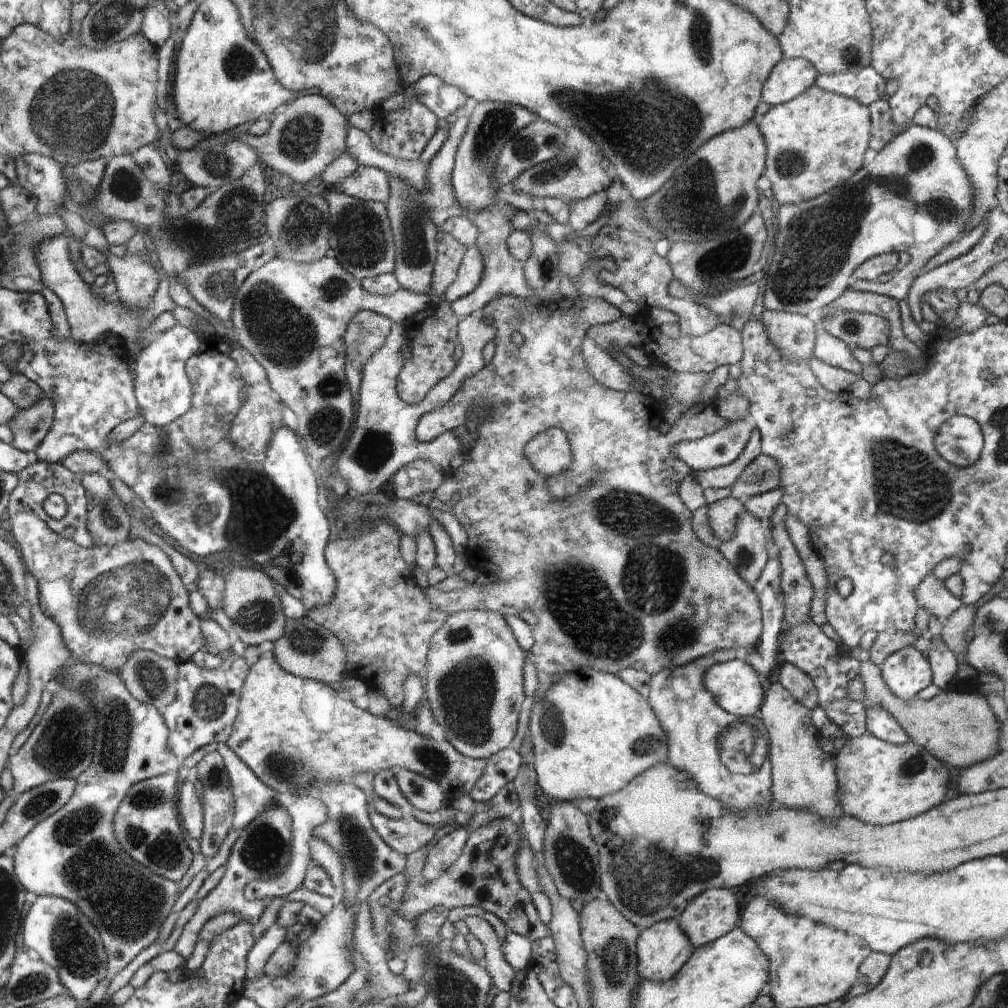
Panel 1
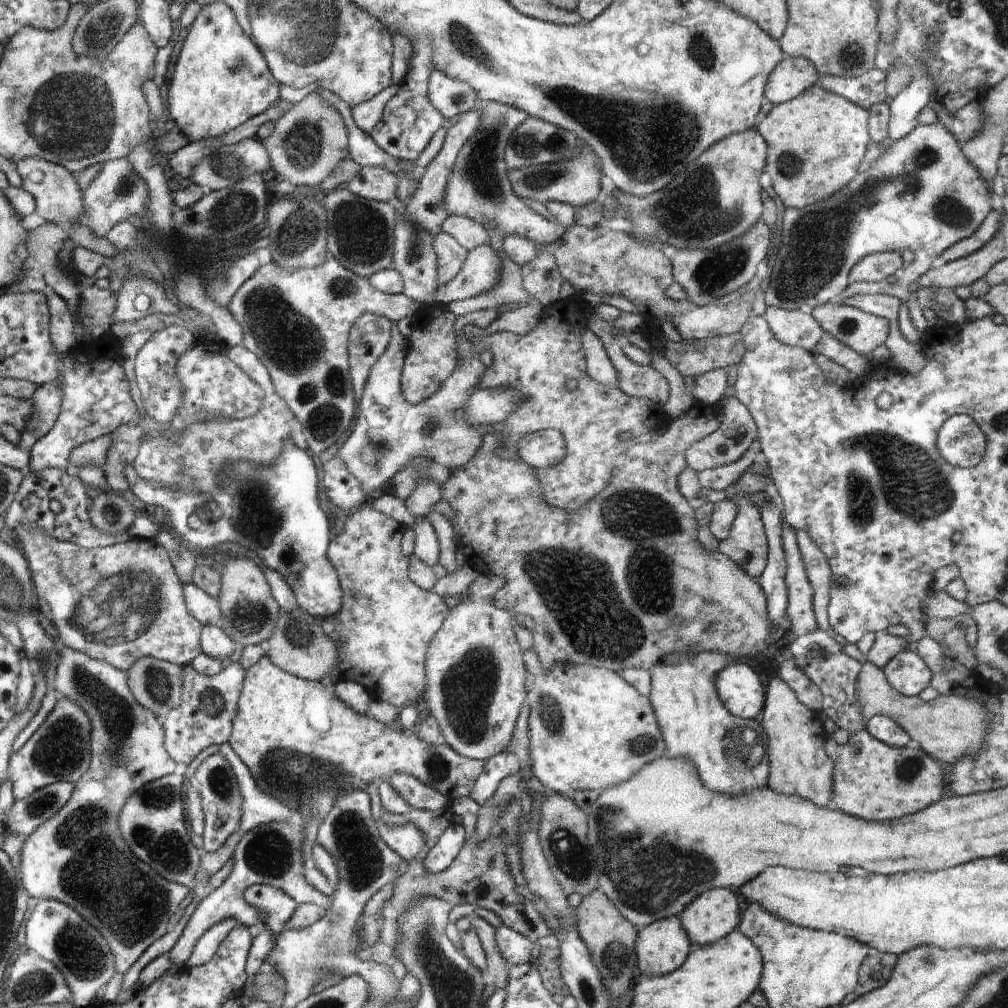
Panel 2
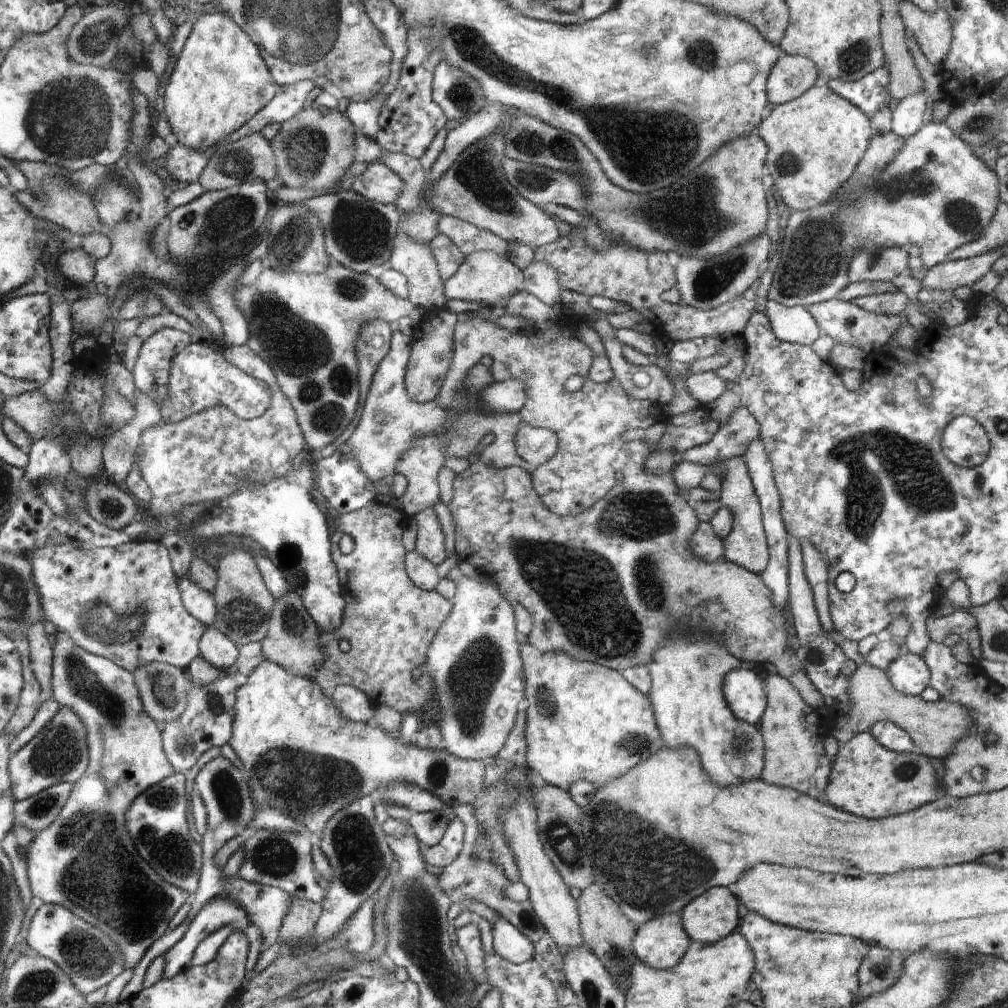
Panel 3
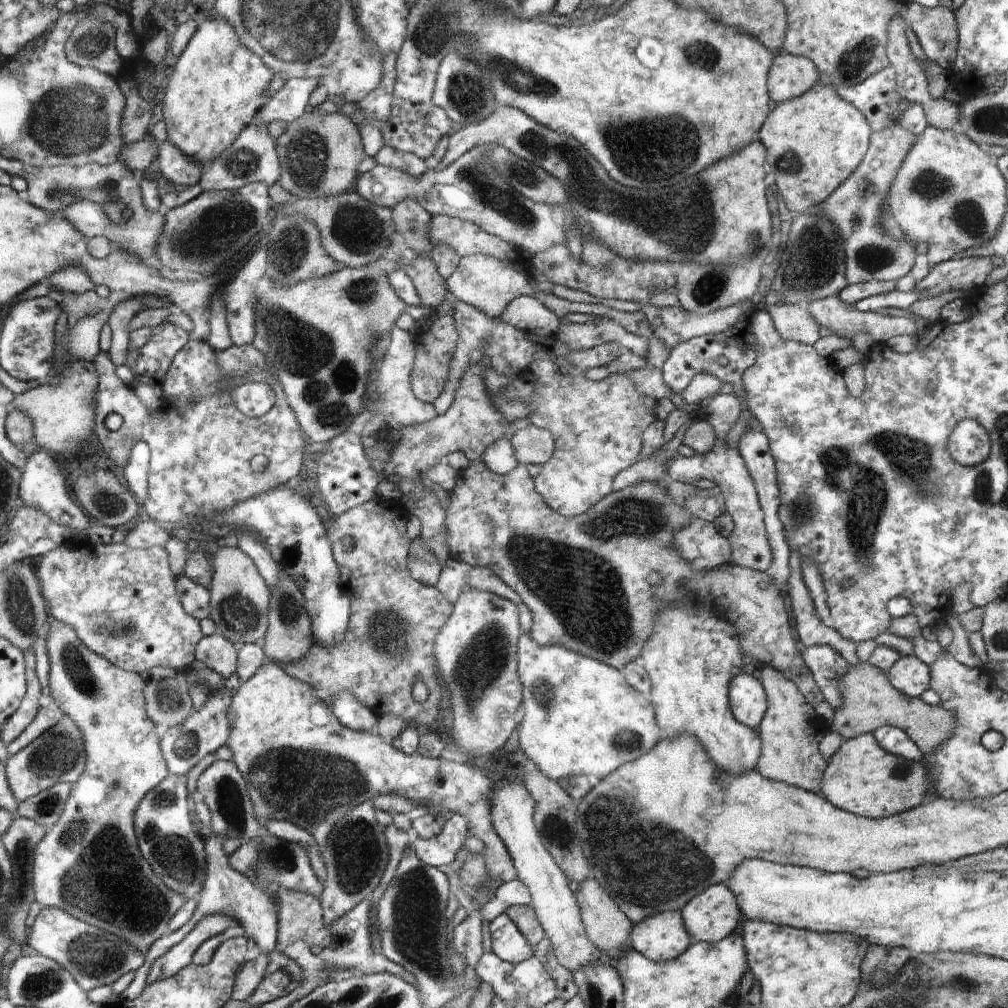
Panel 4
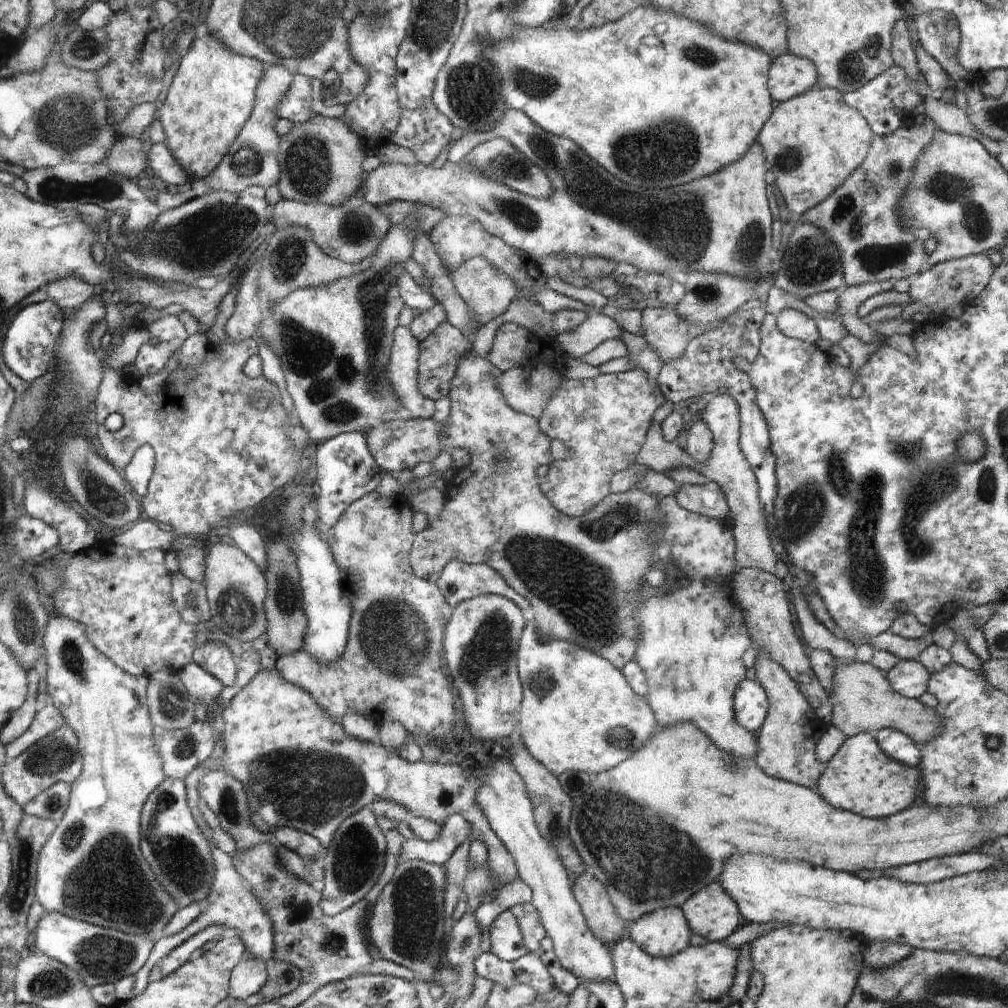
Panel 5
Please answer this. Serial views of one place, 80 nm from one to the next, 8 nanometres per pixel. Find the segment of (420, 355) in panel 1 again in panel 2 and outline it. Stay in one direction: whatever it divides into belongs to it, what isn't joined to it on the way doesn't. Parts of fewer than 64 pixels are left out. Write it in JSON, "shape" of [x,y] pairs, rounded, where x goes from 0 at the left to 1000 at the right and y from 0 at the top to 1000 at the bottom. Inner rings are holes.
{"shape":[[[563,299],[540,304],[534,322],[522,331],[512,332],[497,327],[494,330],[484,329],[484,331],[478,331],[474,337],[470,335],[470,339],[464,339],[457,330],[453,331],[451,329],[449,323],[451,314],[447,313],[443,303],[428,302],[420,304],[420,307],[415,308],[409,317],[410,319],[407,321],[409,331],[407,331],[404,338],[405,353],[402,355],[398,372],[398,388],[401,389],[402,396],[406,400],[413,402],[430,393],[452,366],[453,357],[462,355],[470,347],[474,352],[480,347],[486,347],[490,354],[490,360],[485,365],[481,365],[481,371],[478,371],[473,383],[470,383],[470,388],[493,385],[502,389],[503,385],[510,385],[518,391],[518,395],[514,399],[514,405],[497,419],[502,425],[492,427],[490,422],[482,424],[481,436],[478,438],[477,445],[473,447],[473,451],[460,464],[454,466],[451,470],[447,470],[438,482],[433,480],[431,476],[417,476],[413,480],[415,484],[409,486],[409,490],[402,497],[393,494],[393,492],[379,491],[367,499],[377,510],[385,511],[386,514],[398,519],[403,525],[409,525],[409,522],[417,517],[419,513],[423,513],[438,495],[441,495],[450,507],[452,524],[456,528],[456,541],[470,544],[470,548],[474,548],[478,552],[478,556],[484,560],[484,563],[501,576],[501,581],[496,583],[492,590],[493,602],[504,605],[510,611],[512,609],[526,611],[532,617],[532,622],[528,626],[529,639],[527,645],[530,645],[542,665],[548,665],[554,659],[556,661],[558,659],[560,661],[567,659],[569,661],[591,661],[615,669],[620,664],[625,663],[647,665],[663,653],[675,652],[676,649],[692,649],[698,646],[724,649],[730,655],[746,653],[746,651],[752,651],[762,641],[760,635],[766,627],[762,611],[762,591],[758,589],[750,575],[740,569],[738,563],[731,562],[726,555],[716,550],[716,548],[712,546],[704,548],[704,546],[700,546],[700,542],[696,542],[695,536],[690,534],[691,514],[688,514],[689,506],[685,504],[687,500],[683,500],[680,492],[673,488],[673,474],[676,474],[676,470],[684,464],[679,459],[679,446],[683,442],[687,442],[688,438],[693,438],[696,435],[703,433],[714,425],[717,408],[713,401],[695,402],[689,400],[667,419],[667,429],[652,431],[649,419],[653,417],[651,407],[655,409],[657,404],[655,400],[650,401],[647,397],[641,395],[635,396],[623,393],[623,391],[616,389],[614,384],[609,385],[591,380],[583,373],[576,335],[578,329],[584,323],[581,323],[582,316],[577,314],[577,307],[565,302]],[[564,377],[572,378],[570,387],[562,385],[562,380]],[[619,429],[626,430],[626,435],[622,438],[616,438],[614,435],[615,431]],[[506,443],[514,445],[515,457],[502,455],[498,452],[499,448]]]}

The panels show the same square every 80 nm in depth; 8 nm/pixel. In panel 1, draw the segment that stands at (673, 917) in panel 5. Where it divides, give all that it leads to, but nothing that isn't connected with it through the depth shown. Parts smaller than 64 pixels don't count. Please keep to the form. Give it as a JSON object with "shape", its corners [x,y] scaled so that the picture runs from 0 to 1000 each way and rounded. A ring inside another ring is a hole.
{"shape":[[[670,912],[652,915],[637,924],[633,931],[633,962],[639,973],[653,974],[667,970],[688,948],[688,938]]]}

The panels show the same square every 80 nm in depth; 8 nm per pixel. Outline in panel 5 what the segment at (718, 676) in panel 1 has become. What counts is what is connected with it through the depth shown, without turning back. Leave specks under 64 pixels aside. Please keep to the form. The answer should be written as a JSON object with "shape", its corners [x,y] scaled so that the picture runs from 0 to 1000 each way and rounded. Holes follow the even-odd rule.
{"shape":[[[746,674],[736,676],[729,688],[731,715],[746,728],[752,728],[763,706],[763,694],[760,694],[755,678]]]}

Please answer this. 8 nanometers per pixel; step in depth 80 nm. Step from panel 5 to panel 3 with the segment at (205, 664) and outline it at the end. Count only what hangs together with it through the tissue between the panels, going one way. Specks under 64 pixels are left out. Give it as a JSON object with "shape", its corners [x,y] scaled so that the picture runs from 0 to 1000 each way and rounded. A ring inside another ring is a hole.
{"shape":[[[204,622],[197,636],[197,651],[220,668],[235,657],[237,643],[214,622]]]}

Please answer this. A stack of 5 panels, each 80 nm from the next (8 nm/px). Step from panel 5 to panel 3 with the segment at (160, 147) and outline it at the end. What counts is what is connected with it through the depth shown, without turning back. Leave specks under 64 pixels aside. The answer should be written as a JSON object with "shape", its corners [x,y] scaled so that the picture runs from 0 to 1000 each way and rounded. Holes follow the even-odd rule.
{"shape":[[[172,141],[164,155],[165,169],[171,177],[179,181],[195,182],[200,169],[215,146],[213,144],[200,151]]]}

